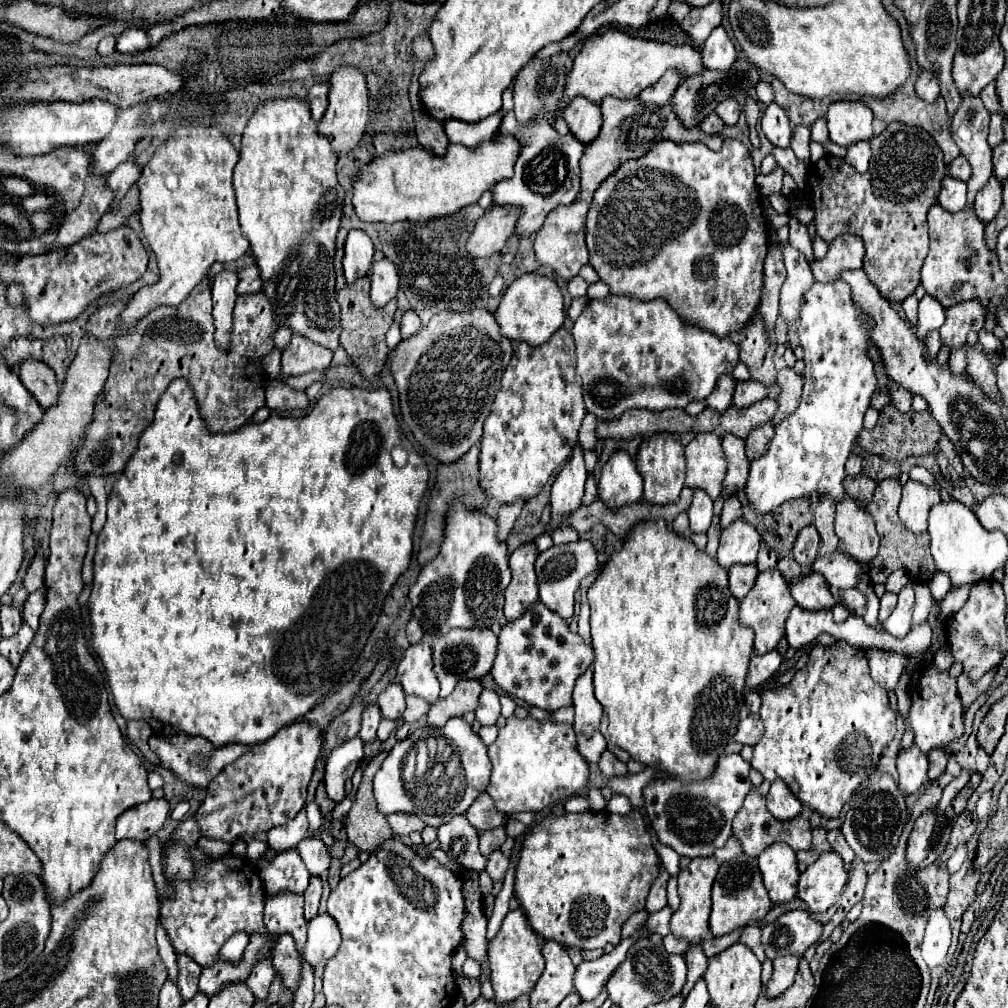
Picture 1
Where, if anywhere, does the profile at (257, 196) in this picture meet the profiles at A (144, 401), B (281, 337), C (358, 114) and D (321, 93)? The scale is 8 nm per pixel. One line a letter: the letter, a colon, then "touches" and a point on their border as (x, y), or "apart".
A: touches (270, 308)
B: touches (287, 327)
C: touches (328, 138)
D: touches (309, 112)

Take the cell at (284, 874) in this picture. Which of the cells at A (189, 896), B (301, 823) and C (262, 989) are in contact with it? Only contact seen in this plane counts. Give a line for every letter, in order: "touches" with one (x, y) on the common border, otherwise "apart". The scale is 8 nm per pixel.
A: touches (262, 884)
B: touches (286, 851)
C: apart

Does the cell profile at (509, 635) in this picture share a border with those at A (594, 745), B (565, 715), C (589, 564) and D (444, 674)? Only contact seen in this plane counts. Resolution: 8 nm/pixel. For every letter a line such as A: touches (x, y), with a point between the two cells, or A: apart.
A: touches (575, 684)
B: touches (560, 707)
C: touches (552, 611)
D: touches (495, 656)

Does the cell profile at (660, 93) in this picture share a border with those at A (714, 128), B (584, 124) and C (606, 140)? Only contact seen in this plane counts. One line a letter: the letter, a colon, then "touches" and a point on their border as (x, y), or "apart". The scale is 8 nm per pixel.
A: apart
B: apart
C: touches (652, 104)

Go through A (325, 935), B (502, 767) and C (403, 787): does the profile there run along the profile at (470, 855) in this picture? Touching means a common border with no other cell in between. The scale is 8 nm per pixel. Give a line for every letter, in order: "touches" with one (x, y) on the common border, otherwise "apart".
A: apart
B: apart
C: touches (450, 819)

